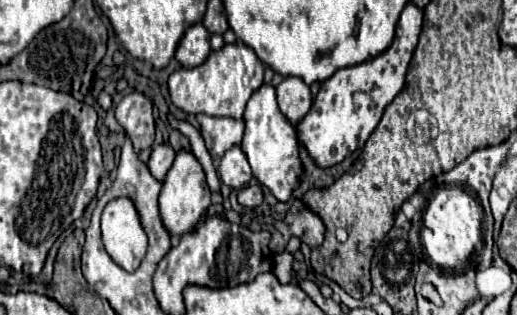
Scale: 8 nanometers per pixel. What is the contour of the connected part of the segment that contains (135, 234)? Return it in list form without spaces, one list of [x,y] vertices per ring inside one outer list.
[[[113,198],[105,206],[101,216],[101,240],[111,260],[123,270],[133,272],[139,268],[147,252],[147,234],[131,198]]]

